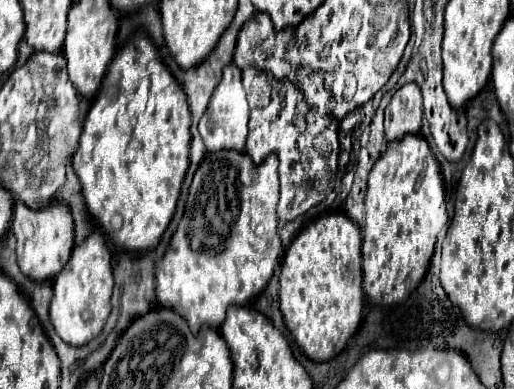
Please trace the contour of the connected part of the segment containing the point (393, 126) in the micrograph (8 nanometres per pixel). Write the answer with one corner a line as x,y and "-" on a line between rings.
416,83
402,85
386,107
384,131
388,141
400,141
408,133
418,133
422,123
422,95

